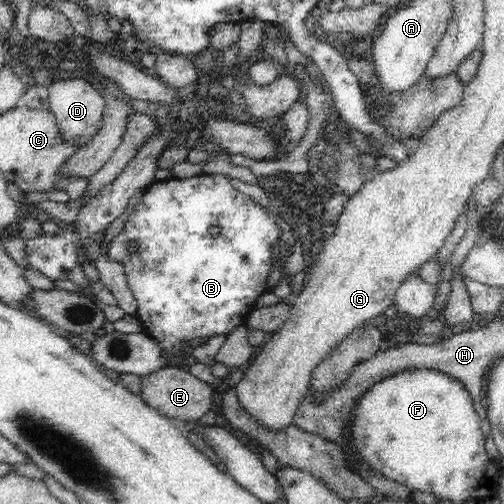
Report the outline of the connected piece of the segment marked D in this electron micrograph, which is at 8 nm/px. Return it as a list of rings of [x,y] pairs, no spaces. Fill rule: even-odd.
[[[67,79],[56,82],[50,81],[49,110],[54,115],[56,126],[62,142],[73,144],[76,149],[82,149],[94,140],[94,136],[102,130],[105,100],[100,96],[90,83],[84,79]]]

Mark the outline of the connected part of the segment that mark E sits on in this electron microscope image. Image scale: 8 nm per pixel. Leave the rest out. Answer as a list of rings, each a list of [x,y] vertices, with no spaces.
[[[163,366],[156,372],[144,375],[141,382],[141,400],[160,415],[180,422],[196,423],[202,416],[215,409],[217,399],[210,385],[200,382],[185,368]]]

